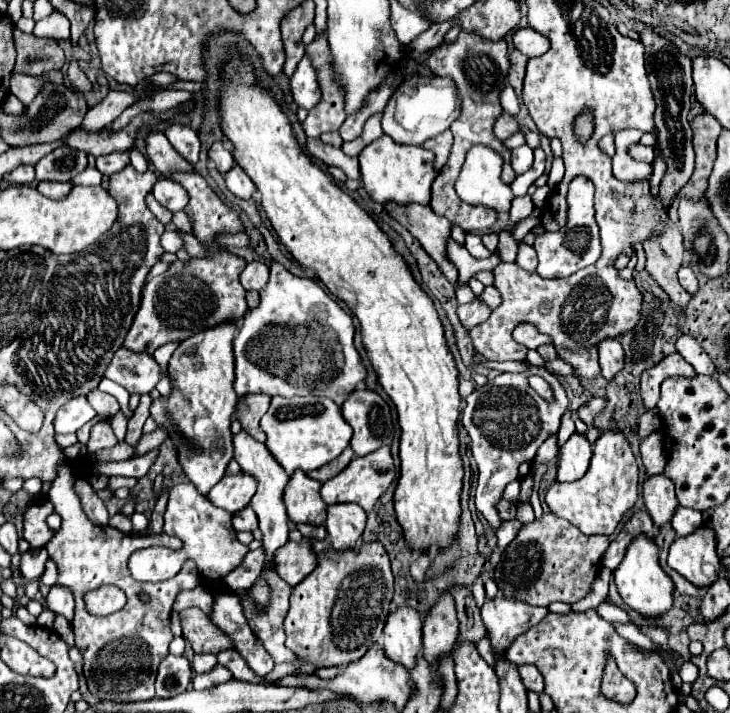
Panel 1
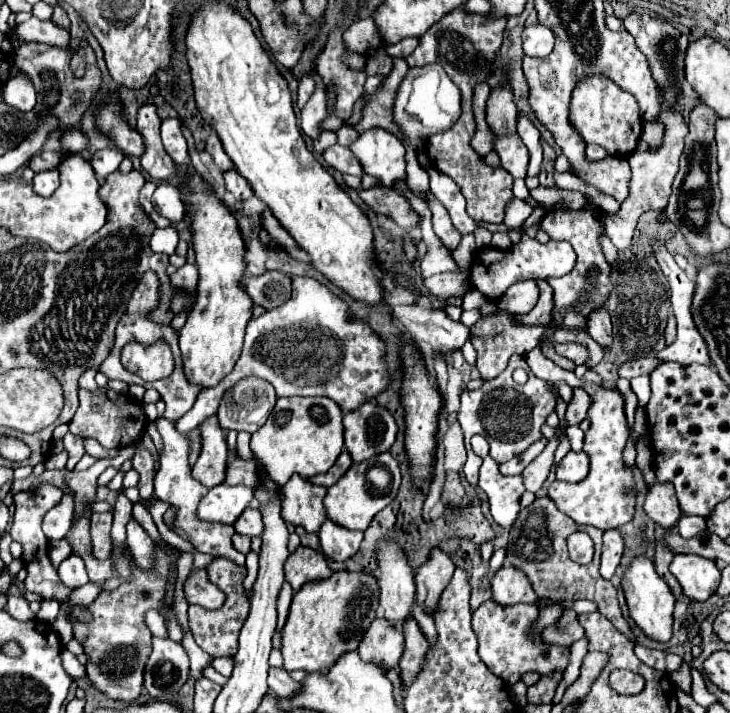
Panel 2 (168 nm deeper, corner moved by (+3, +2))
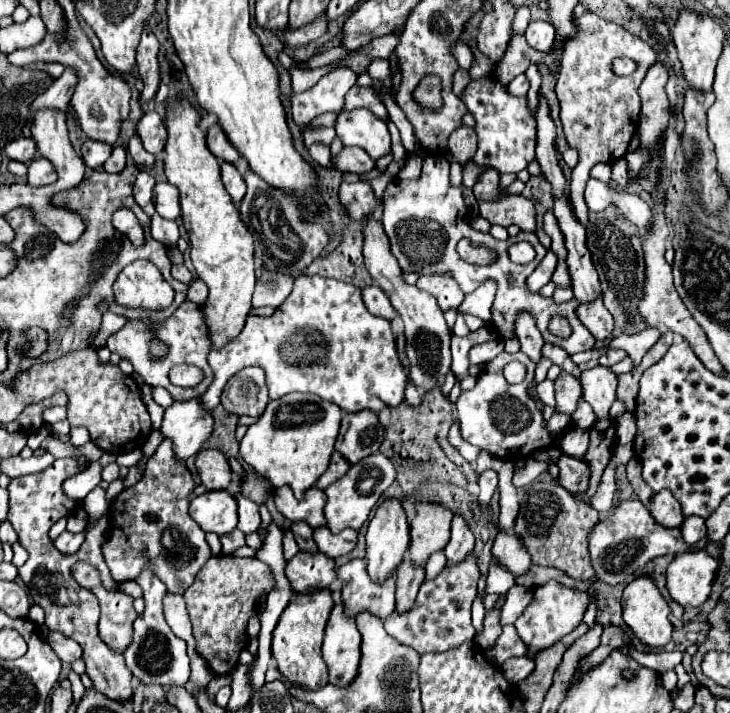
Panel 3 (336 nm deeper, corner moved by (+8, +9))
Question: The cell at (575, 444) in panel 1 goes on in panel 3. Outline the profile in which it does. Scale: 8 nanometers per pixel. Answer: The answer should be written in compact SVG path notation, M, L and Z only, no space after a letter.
M562 454L558 458L558 468L560 468L558 480L560 480L560 484L566 490L570 490L570 492L584 492L588 488L590 470L588 470L588 464L584 460Z

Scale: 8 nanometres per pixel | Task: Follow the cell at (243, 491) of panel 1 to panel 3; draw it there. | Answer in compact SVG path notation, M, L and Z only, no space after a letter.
M208 490L194 496L190 502L190 516L204 532L228 534L238 524L238 502L228 490Z

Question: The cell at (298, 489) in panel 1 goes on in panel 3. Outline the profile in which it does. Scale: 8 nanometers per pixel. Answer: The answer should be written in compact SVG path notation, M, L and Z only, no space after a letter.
M290 486L276 488L274 490L274 502L276 502L278 512L284 518L288 518L290 522L304 520L312 528L318 528L318 526L326 524L326 518L324 518L324 512L322 512L324 504L326 504L326 494L320 488L316 488L316 486L306 490L302 500L298 500L294 496Z

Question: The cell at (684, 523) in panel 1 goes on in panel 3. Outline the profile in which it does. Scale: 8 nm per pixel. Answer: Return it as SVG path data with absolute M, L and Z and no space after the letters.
M688 516L688 518L684 518L684 522L682 522L682 526L680 526L680 532L682 532L682 538L684 538L688 544L698 542L700 538L706 536L704 518L702 518L702 516Z

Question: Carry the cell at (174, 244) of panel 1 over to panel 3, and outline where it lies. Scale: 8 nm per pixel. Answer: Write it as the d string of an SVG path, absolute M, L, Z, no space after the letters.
M154 214L150 222L150 236L164 246L176 246L176 240L180 238L178 224L174 220L162 218L160 214Z

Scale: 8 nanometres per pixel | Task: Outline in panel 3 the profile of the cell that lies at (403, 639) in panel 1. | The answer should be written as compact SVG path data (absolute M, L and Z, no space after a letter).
M398 500L382 502L374 518L370 520L368 532L366 532L366 562L368 562L368 574L374 582L382 584L392 574L396 574L398 564L404 560L404 554L408 550L408 538L410 538L408 532L410 532L410 526L402 504Z

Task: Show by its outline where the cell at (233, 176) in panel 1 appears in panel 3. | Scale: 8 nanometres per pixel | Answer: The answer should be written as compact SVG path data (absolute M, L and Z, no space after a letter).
M222 162L220 168L222 168L222 182L224 182L226 190L230 192L234 202L240 202L246 194L246 182L244 182L242 174L234 168L234 164L228 164L228 162Z

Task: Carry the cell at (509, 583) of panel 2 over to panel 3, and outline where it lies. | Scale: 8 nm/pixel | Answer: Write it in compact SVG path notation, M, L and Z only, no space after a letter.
M498 532L492 546L492 556L514 576L524 576L530 570L530 554L526 554L526 548L518 542L514 532Z

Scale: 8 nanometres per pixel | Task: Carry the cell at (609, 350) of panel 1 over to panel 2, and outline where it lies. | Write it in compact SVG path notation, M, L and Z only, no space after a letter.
M599 307L599 309L589 313L589 317L587 317L587 331L605 349L611 347L613 337L611 337L611 317L609 317L607 307Z

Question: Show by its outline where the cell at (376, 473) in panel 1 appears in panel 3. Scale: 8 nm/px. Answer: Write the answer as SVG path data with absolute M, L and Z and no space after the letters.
M374 452L374 454L358 460L356 464L350 464L350 470L340 480L332 482L332 486L328 486L324 490L326 496L328 496L328 502L324 506L324 516L328 520L328 528L334 534L340 532L340 530L344 530L344 528L360 530L362 524L368 520L370 510L376 506L376 502L380 500L380 496L388 490L388 486L394 480L396 480L394 464L382 452Z

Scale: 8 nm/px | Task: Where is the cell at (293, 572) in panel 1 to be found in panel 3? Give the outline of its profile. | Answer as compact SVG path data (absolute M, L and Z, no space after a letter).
M298 552L286 564L286 578L294 592L312 592L320 586L330 586L336 580L334 560L320 552Z

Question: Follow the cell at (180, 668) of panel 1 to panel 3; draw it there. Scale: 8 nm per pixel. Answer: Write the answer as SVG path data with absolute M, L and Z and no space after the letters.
M146 562L144 568L142 568L142 572L136 576L136 584L144 592L146 610L134 622L134 642L124 652L126 666L130 668L132 676L138 678L144 684L184 686L188 682L188 676L190 676L190 662L188 662L188 654L186 654L186 642L180 640L180 638L176 638L172 634L172 630L166 624L164 614L162 614L162 598L166 596L166 586L154 574L150 562Z

